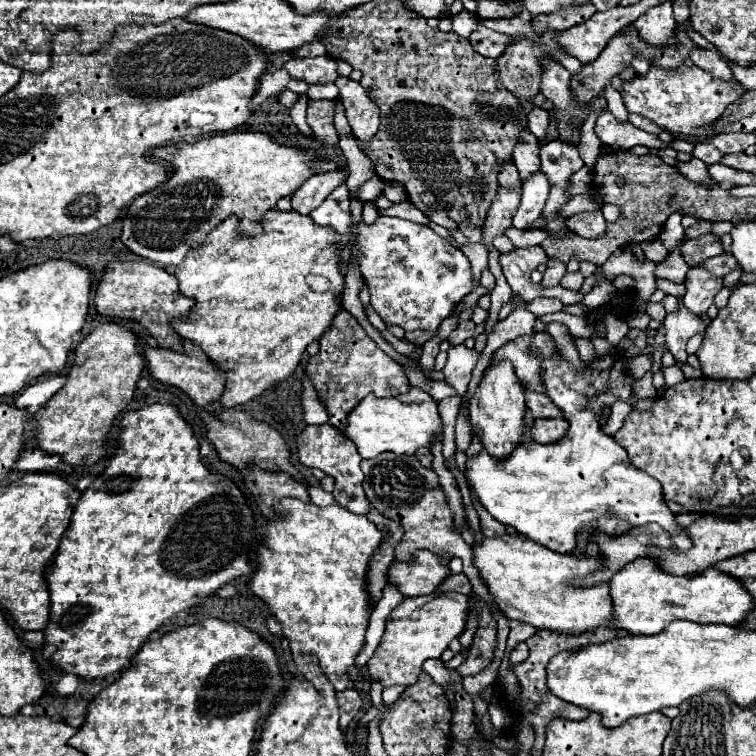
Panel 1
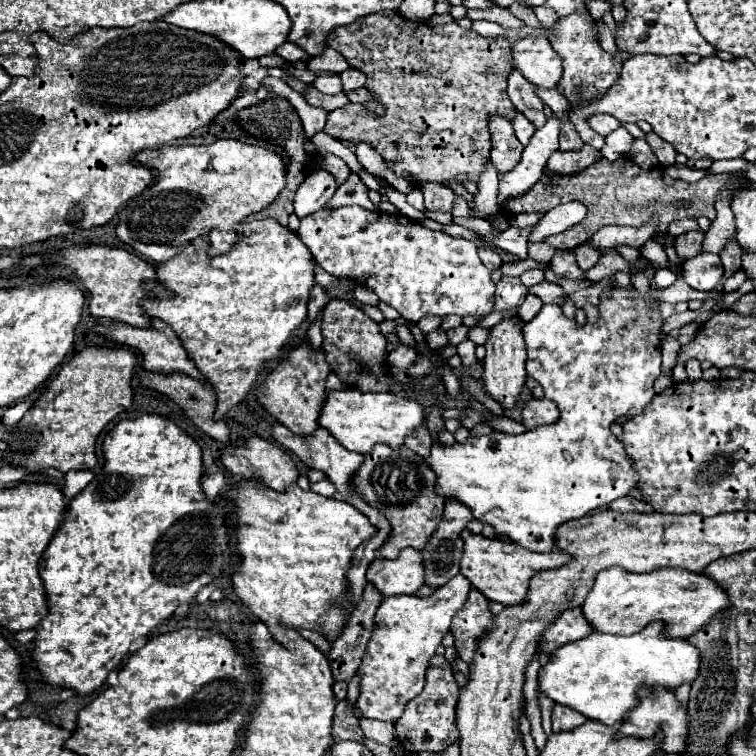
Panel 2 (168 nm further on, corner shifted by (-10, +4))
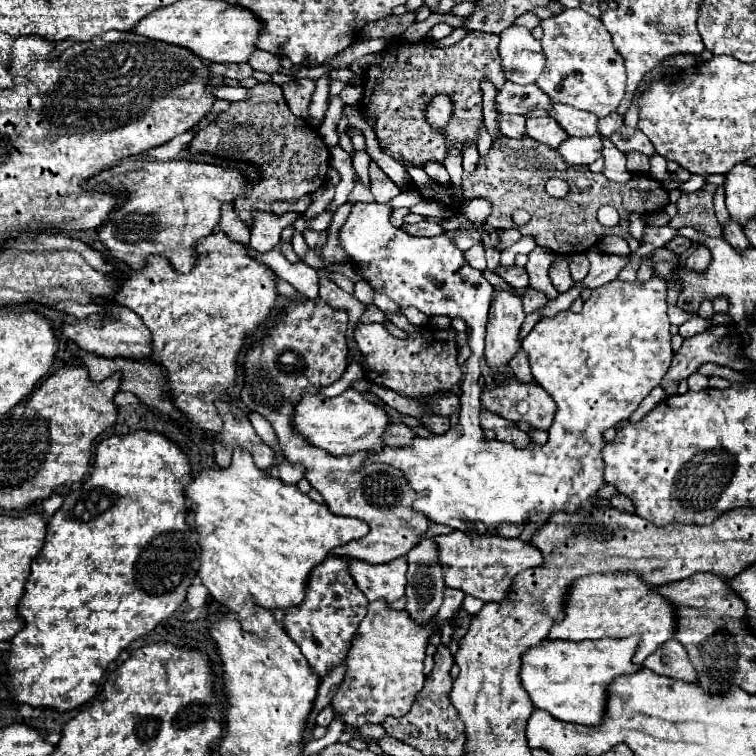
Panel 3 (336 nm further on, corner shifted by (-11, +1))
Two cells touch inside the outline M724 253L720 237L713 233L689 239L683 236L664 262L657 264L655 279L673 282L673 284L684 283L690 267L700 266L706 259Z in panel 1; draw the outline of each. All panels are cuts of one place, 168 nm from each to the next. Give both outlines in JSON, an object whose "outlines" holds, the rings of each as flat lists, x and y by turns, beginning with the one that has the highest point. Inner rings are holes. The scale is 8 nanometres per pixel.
{"outlines":[[[713,233,686,239,681,249,681,256,684,256,685,263,688,263,691,267,700,266,706,259,724,253,720,237]],[[683,236,682,239,676,243,676,247,669,256,665,258,664,262,657,264,655,268,655,279,673,282,673,284,684,283,687,272,691,267,685,263,684,256,681,256,681,249,687,237]]]}

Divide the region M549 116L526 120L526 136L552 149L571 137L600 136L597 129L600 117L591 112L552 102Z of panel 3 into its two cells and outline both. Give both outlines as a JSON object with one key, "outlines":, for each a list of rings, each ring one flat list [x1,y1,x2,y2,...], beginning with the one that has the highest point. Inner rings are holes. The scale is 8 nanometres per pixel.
{"outlines":[[[552,102,549,116,571,137,600,136,597,129,600,117,591,112]],[[550,116,527,119,526,136,535,139,536,142,544,143,552,149,556,149,560,143,568,139,568,133]]]}

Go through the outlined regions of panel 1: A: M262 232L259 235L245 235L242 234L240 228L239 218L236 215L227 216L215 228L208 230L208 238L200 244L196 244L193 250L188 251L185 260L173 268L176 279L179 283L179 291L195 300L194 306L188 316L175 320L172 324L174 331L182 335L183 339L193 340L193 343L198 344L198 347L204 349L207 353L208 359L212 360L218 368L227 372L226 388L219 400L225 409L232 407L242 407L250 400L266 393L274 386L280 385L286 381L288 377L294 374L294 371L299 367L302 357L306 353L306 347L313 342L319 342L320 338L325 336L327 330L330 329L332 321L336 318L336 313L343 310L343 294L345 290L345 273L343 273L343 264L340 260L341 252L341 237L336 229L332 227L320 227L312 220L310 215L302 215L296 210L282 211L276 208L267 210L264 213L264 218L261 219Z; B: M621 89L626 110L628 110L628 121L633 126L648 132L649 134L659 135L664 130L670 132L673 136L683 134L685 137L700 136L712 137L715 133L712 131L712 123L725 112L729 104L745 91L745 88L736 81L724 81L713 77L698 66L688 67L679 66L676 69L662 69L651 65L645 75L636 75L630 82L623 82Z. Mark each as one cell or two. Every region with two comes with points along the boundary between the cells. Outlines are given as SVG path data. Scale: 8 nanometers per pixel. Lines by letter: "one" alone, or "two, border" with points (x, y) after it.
A: one
B: two, border (628, 112), (633, 111), (648, 117), (663, 130)

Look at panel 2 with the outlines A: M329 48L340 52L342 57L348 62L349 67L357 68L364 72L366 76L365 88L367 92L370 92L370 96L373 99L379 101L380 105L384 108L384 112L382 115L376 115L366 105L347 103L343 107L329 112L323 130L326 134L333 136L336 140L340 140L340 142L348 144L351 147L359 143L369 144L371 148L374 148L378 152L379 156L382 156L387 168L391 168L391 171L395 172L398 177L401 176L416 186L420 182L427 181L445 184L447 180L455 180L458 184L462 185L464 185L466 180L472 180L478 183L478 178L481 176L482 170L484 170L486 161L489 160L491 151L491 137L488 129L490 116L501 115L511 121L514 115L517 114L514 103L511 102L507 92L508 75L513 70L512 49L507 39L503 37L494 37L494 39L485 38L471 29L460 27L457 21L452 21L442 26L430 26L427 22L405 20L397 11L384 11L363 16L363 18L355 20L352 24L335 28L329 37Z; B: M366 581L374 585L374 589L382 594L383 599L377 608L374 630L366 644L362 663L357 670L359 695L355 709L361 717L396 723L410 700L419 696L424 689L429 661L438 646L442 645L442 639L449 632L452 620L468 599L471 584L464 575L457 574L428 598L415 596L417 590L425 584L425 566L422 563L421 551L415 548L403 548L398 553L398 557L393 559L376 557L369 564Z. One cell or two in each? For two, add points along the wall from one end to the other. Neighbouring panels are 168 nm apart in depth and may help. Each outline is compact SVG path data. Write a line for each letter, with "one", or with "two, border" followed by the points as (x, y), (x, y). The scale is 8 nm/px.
A: one
B: two, border (413, 595), (402, 593), (383, 597)

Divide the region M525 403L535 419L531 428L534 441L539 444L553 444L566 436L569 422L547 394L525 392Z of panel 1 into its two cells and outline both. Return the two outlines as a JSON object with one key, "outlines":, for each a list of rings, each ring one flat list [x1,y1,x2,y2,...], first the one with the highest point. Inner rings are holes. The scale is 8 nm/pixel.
{"outlines":[[[525,392,525,403,534,419,564,418,564,413,552,403,547,394]],[[564,418,535,419,531,436,539,444,553,444,562,440,569,429,569,422]]]}

